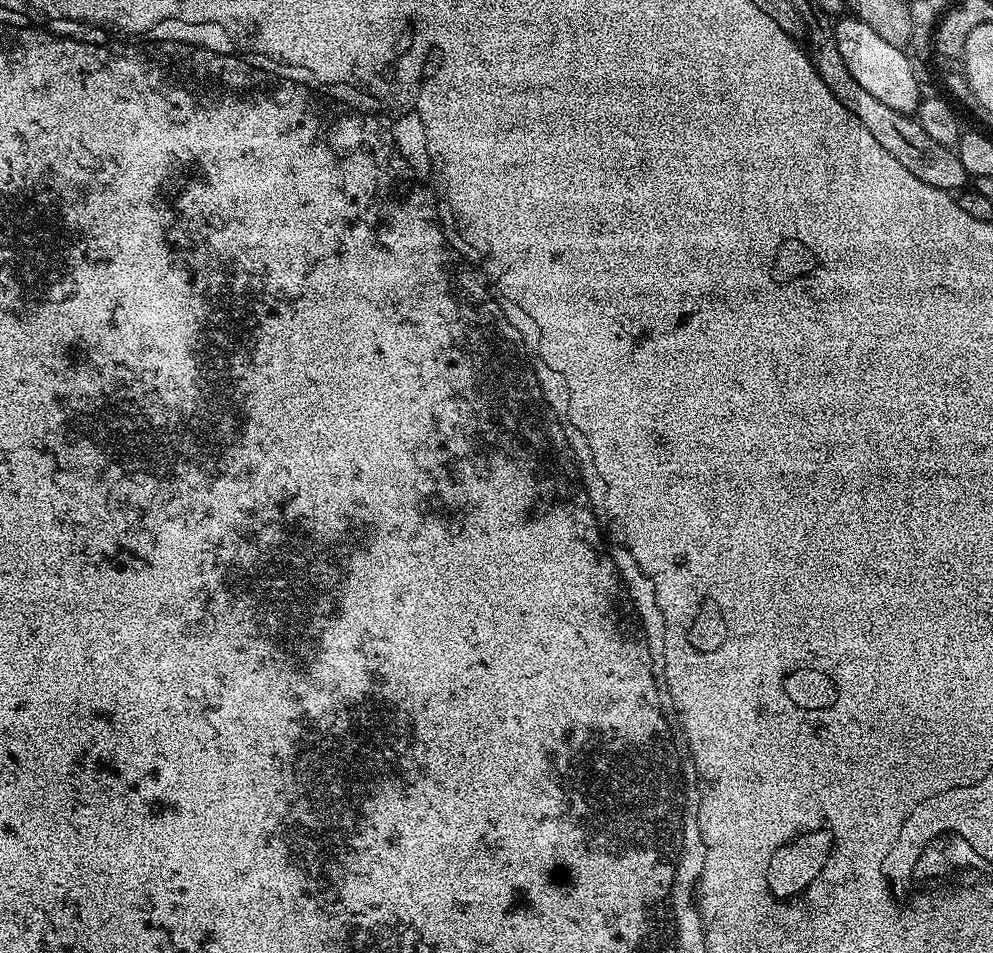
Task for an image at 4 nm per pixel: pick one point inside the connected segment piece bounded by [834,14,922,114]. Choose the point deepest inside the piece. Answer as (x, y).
(886, 72)

